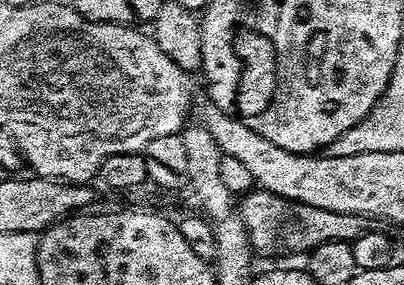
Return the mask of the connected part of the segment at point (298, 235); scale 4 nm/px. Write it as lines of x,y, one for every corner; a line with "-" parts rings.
254,189
247,192
238,205
238,217
243,221
244,227
248,233
248,242
253,250
260,256
272,255
284,249
288,251
301,251
306,253
326,241
342,240
352,242
357,239
362,232
367,230
368,221
363,215
338,213
334,210
318,209
316,206
306,206
304,204
295,204
294,211
288,215
289,202
280,195
271,194
263,189

